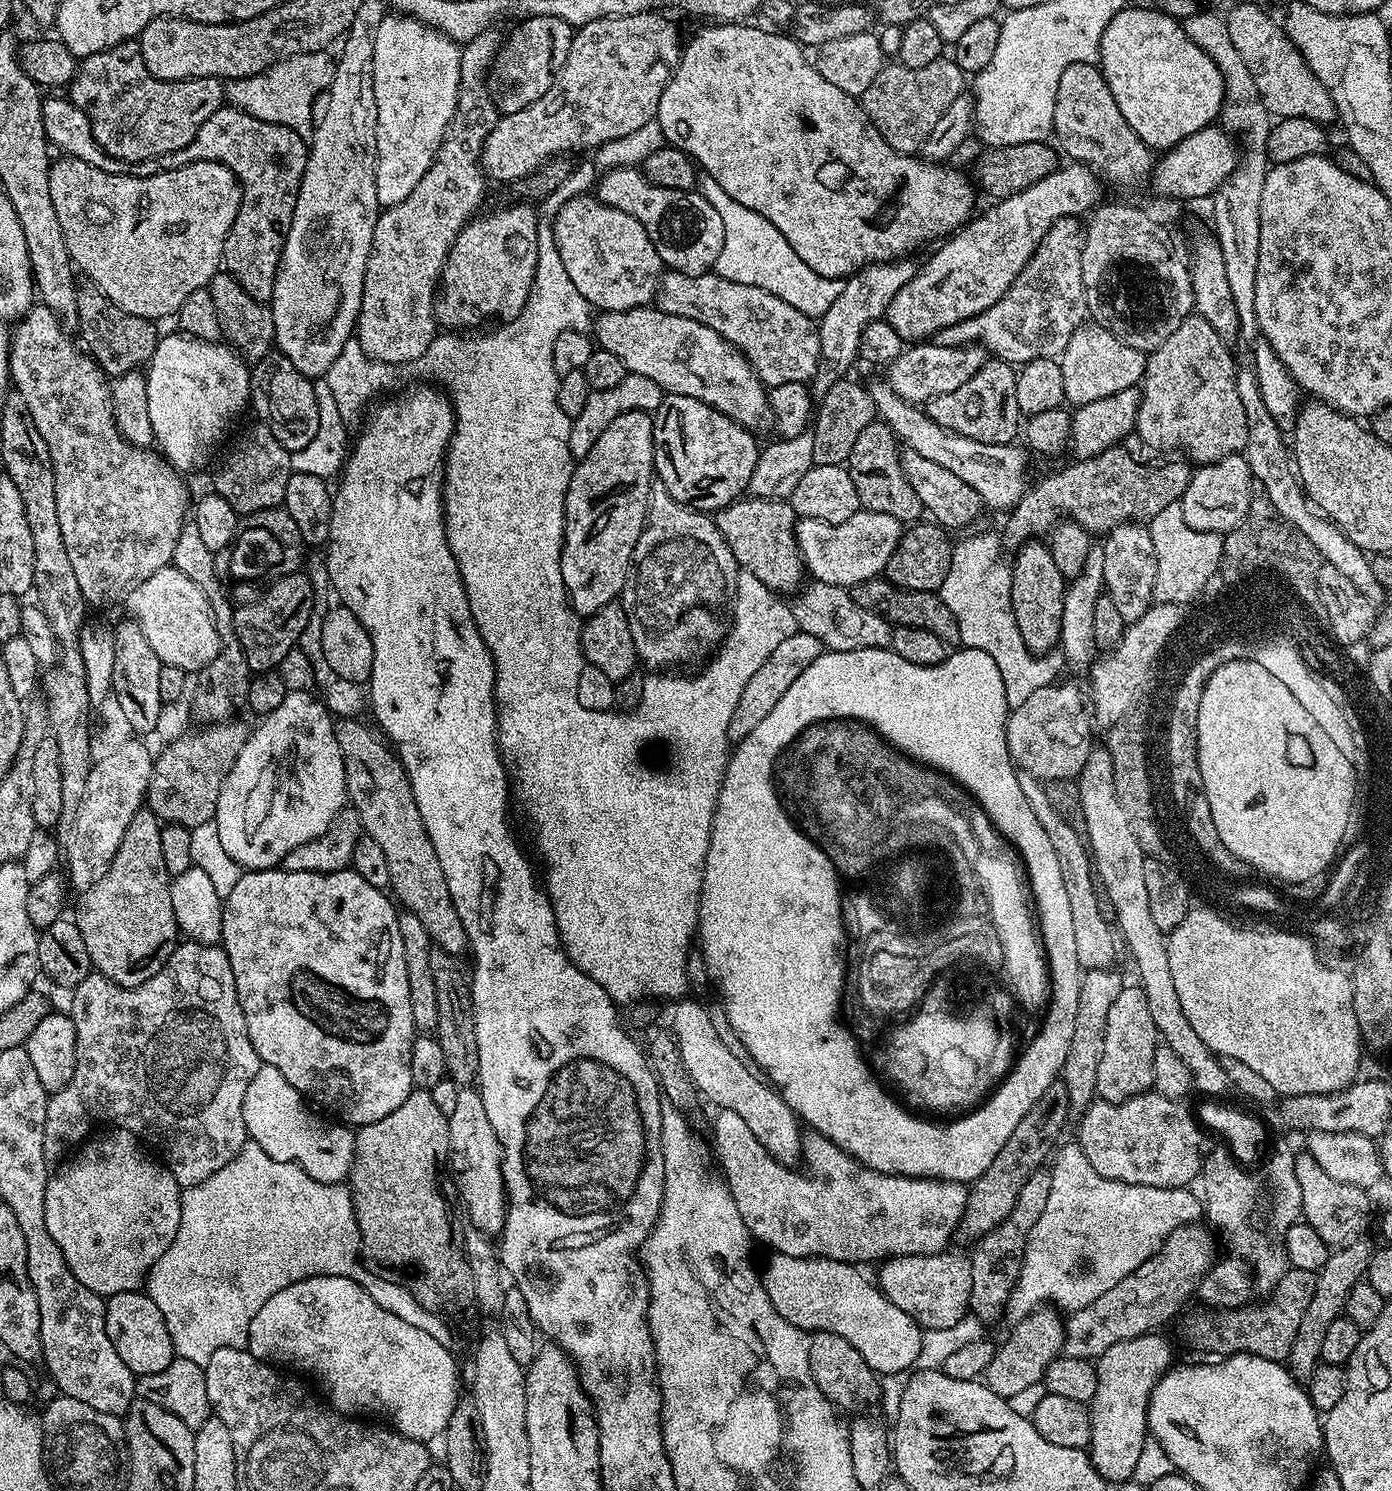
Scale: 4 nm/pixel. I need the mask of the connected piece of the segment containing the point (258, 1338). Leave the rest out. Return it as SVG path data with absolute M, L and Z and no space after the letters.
M307 1276L304 1280L299 1280L278 1290L278 1294L274 1294L274 1298L267 1300L262 1306L262 1310L258 1310L258 1314L254 1314L254 1318L250 1322L246 1345L247 1352L254 1358L265 1362L271 1361L273 1365L283 1366L285 1369L297 1368L298 1371L313 1376L324 1387L324 1392L328 1395L327 1403L341 1416L375 1418L377 1421L391 1426L395 1431L401 1432L406 1438L425 1442L432 1442L435 1436L436 1439L443 1437L446 1426L450 1422L450 1414L454 1414L454 1406L462 1395L460 1372L456 1369L456 1360L452 1357L450 1349L448 1344L438 1342L438 1338L430 1338L430 1334L426 1334L426 1330L418 1330L414 1326L410 1326L410 1322L398 1318L398 1314L390 1314L390 1310L382 1310L382 1306L378 1306L378 1302L374 1302L374 1298L370 1298L370 1294L366 1294L366 1290L361 1284L345 1276Z

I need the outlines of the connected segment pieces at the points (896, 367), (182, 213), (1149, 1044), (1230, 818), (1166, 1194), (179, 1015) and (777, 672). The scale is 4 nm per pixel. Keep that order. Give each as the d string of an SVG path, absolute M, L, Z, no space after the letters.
M916 342L905 347L894 362L887 365L886 379L888 385L902 399L908 400L917 406L927 405L929 400L942 394L950 394L962 386L962 382L970 382L974 374L984 364L986 359L985 349L979 344L964 344L960 348L954 346L938 346L934 342Z
M61 155L56 159L53 159L50 164L50 198L54 201L54 211L58 213L58 222L62 225L62 238L66 238L66 250L70 254L73 265L83 275L85 272L88 275L85 277L95 284L96 289L103 296L110 298L110 302L114 302L130 314L156 322L159 321L159 316L168 316L171 312L172 315L179 313L182 302L186 302L186 298L190 298L190 294L194 294L194 290L207 288L214 278L214 274L221 271L224 239L228 236L230 226L234 226L234 218L240 209L240 183L225 164L203 160L202 162L190 162L186 166L174 170L150 174L146 178L134 178L133 176L106 174L86 162L76 160L73 156Z
M1126 986L1122 994L1118 994L1114 1006L1110 1006L1110 1015L1106 1018L1106 1046L1102 1046L1102 1058L1098 1062L1096 1096L1110 1101L1111 1104L1117 1104L1149 1091L1154 1078L1154 1050L1157 1043L1154 1017L1150 1014L1150 1005L1146 1003L1146 994L1139 986Z
M1233 659L1214 674L1210 674L1210 682L1206 682L1206 690L1202 690L1202 706L1198 706L1198 762L1202 774L1202 794L1208 800L1210 814L1214 814L1214 827L1218 829L1218 838L1226 842L1226 850L1234 854L1242 862L1246 862L1249 869L1257 868L1268 876L1273 876L1281 882L1300 883L1311 878L1316 867L1323 864L1327 856L1332 856L1334 841L1340 840L1340 828L1343 816L1348 816L1349 776L1348 769L1351 768L1351 758L1347 751L1339 748L1341 746L1336 738L1330 738L1312 714L1307 713L1301 702L1294 698L1294 694L1278 682L1273 674L1264 670L1258 661Z
M1072 1142L1062 1148L1055 1153L1056 1165L1050 1168L1052 1181L1046 1210L1042 1210L1042 1218L1038 1218L1034 1230L1030 1230L1024 1260L1020 1264L1020 1277L1008 1299L1006 1316L1012 1322L1026 1318L1041 1306L1055 1306L1068 1314L1077 1312L1082 1306L1090 1306L1094 1298L1106 1294L1106 1290L1118 1286L1122 1278L1138 1270L1142 1262L1151 1260L1171 1232L1184 1224L1199 1221L1202 1216L1201 1197L1188 1192L1192 1190L1187 1187L1155 1188L1104 1178L1090 1166L1090 1158L1086 1158L1080 1143Z
M185 939L177 943L166 966L162 966L162 970L158 970L154 978L138 986L133 988L118 986L102 975L93 974L87 976L77 988L71 989L70 996L72 996L70 1015L76 1031L76 1065L74 1078L70 1078L70 1082L66 1082L62 1090L51 1093L48 1098L46 1134L42 1138L42 1146L49 1162L63 1161L69 1155L68 1148L75 1149L89 1135L87 1132L95 1124L108 1124L104 1126L115 1126L124 1128L127 1132L135 1132L149 1149L157 1148L160 1151L159 1159L174 1174L181 1189L210 1178L210 1174L222 1170L226 1162L230 1162L238 1155L248 1140L246 1122L242 1118L242 1098L246 1098L246 1086L250 1086L254 1074L258 1074L262 1061L250 1042L250 1034L246 1030L246 1018L242 1014L242 1006L238 1002L238 990L234 986L234 970L230 970L230 958L224 953L220 944L200 944L197 940Z
M797 630L794 634L790 634L790 638L783 640L770 653L770 658L766 658L766 662L762 662L761 668L750 677L750 682L746 682L746 690L742 692L742 698L738 700L734 718L730 720L729 741L744 740L746 734L750 734L750 730L754 730L754 726L758 726L758 722L762 722L762 718L766 718L766 714L770 714L770 710L774 710L774 706L778 706L782 694L786 694L786 690L790 690L790 686L794 686L798 674L802 674L802 670L806 670L806 666L810 666L810 662L817 660L824 651L826 651L824 644L818 642L818 638L814 638L814 634L806 634Z

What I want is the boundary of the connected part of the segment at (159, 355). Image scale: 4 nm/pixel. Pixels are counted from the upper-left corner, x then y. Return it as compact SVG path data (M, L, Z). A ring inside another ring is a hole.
M161 335L156 341L154 354L146 365L146 398L150 398L150 426L159 451L177 472L189 474L198 471L211 458L212 447L223 438L224 431L235 422L236 415L249 407L252 374L248 361L242 359L231 344L175 335Z

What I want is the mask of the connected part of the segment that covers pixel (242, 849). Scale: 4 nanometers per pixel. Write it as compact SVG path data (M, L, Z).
M289 690L286 694L286 699L282 702L282 706L278 706L278 710L274 710L269 716L263 717L259 721L260 725L257 728L253 727L251 729L246 746L242 746L242 754L238 754L238 758L222 786L215 819L218 826L218 838L222 841L222 847L226 849L226 854L230 854L230 858L234 858L234 862L238 862L241 869L255 870L258 868L275 868L283 865L286 854L290 854L290 850L295 850L296 847L302 846L302 842L310 842L314 838L321 836L330 826L330 822L334 822L334 818L348 804L346 770L342 762L342 750L338 746L338 738L336 737L334 716L324 705L320 696L316 694L311 696L312 694L308 690L302 692Z

